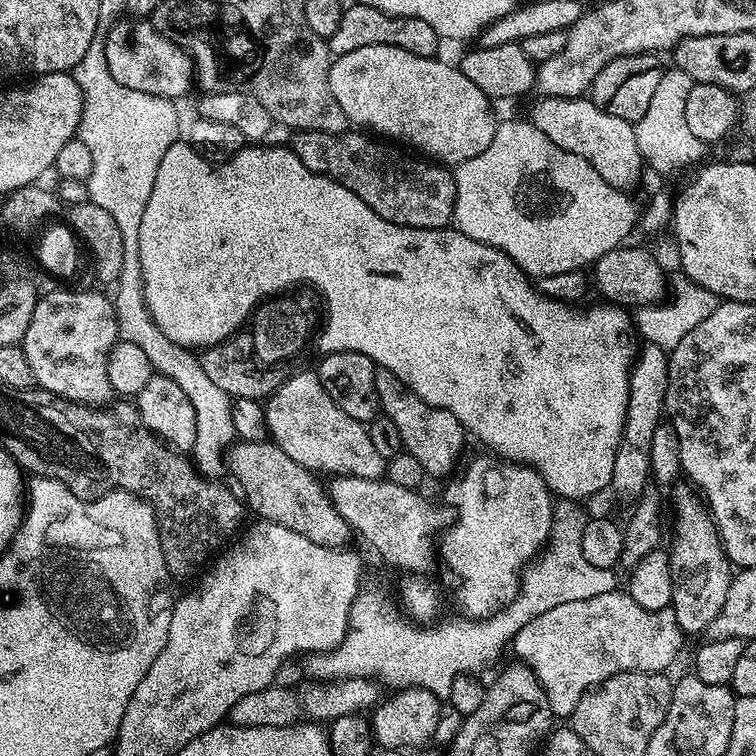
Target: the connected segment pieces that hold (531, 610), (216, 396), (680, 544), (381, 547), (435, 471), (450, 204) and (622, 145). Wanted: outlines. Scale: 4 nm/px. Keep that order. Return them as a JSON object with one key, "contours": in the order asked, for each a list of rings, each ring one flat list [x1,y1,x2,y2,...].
{"contours":[[[570,500,555,501,551,543,535,563,524,569,516,597,490,616,417,626,399,611,396,613,378,593,361,591,352,603,344,640,330,652,317,652,307,657,308,672,312,675,309,677,316,682,366,678,384,686,390,684,392,688,416,686,422,682,435,696,444,698,449,695,453,678,479,673,479,668,498,659,500,651,509,647,518,630,522,630,526,622,538,618,538,614,562,606,562,602,582,602,582,598,598,598,598,594,617,591,617,573,613,569,590,566,590,562,582,558,580,539,586,513,580,508,583,507]],[[100,38,90,42,90,50,86,50,82,62,78,62,71,73,84,99,78,138,86,142,94,154,91,187,100,192,109,188,116,195,106,200,106,207,122,230,122,274,114,285,119,339,139,346,146,353,146,358,150,358,153,373,169,376,178,382,186,398,190,398,190,406,194,406,194,423,198,425,198,438,194,438,190,453,196,471,209,478,223,477,222,474,226,472,226,453,236,440,234,421,230,415,233,397,228,396,226,390,221,390,206,375,195,351,166,338,158,322,154,322,144,297,144,279,138,254,138,226,142,226,142,210,146,210,146,202,150,202,150,190,154,190,158,162,162,162,162,154,170,150,182,132,180,116,176,113,177,105,161,96,142,94,142,90,130,90,122,86,122,82,114,82,114,74,110,74,106,66,104,41]],[[681,482,672,496,672,508,676,511,676,537,668,552,672,575,670,607,681,632,704,634,710,622,718,616,718,610,722,610,722,602,726,602,726,590,732,581,734,568,724,552,712,513,695,488]],[[334,476,327,481,326,489,334,507,337,508,342,518,346,520,357,537,361,536,382,559,388,564,393,564,396,568,406,568,412,574,424,574,424,571,434,560,434,540,428,535,439,529,440,516,420,497,419,491,411,492,403,486,394,486,386,478,371,480,370,478,354,478,353,476]],[[377,368,374,374,374,390,378,390,378,402,382,415,394,422,398,434,402,434,404,451,414,454,418,462,422,462,425,473,429,477,444,476,456,464,456,455,464,448,466,433,464,427,450,414,450,410,442,410,422,402,418,394,414,394,404,385,402,380,394,378,390,370]],[[297,131,290,147,302,166,320,176,329,176,331,180,346,186,346,190,354,190,354,194,358,194,358,198,362,198,374,214,382,214,382,218,390,222,410,228,446,228,453,223,456,177,445,165,417,158,363,131,352,131,356,132]],[[545,96,537,99,532,108,530,122,554,146,564,152,578,154,578,158,586,158,610,186,621,190,632,190,640,180,640,171,645,171,646,165,642,154,638,150,636,126,626,118,617,118,615,114,606,114,606,110,599,108,590,98,558,98]]]}

